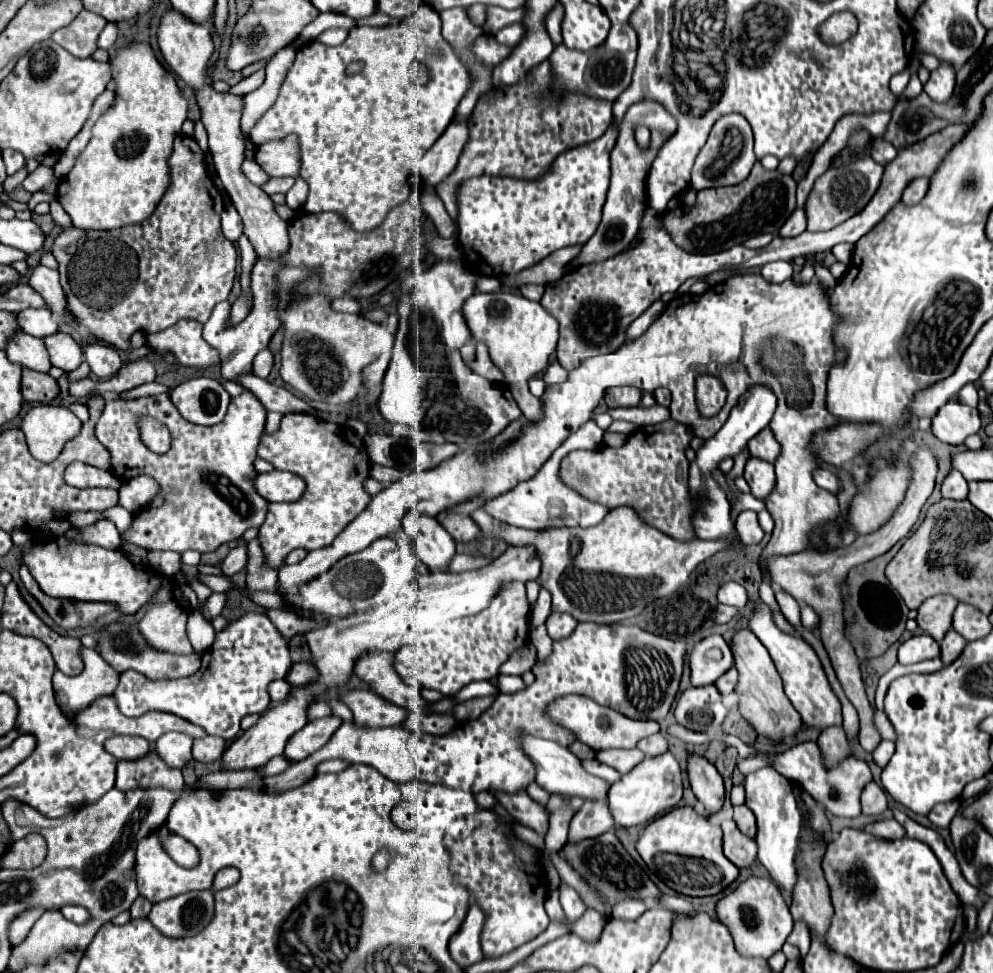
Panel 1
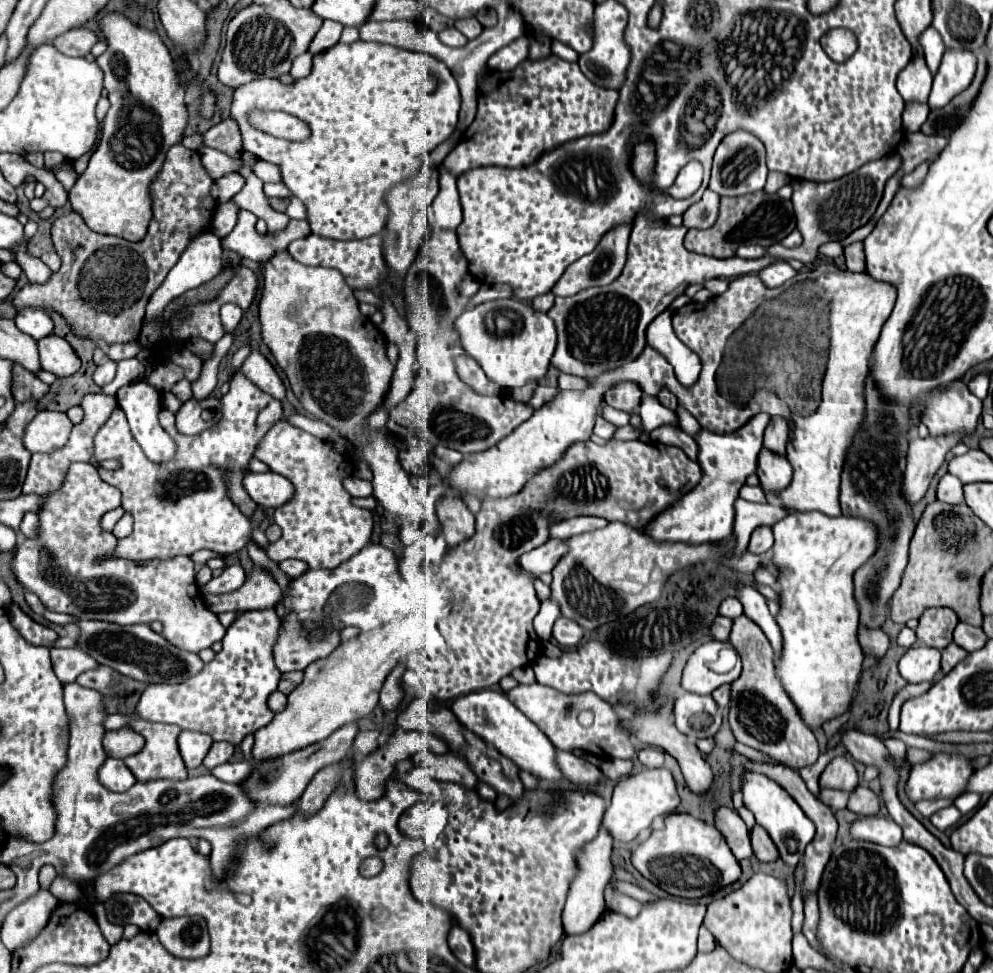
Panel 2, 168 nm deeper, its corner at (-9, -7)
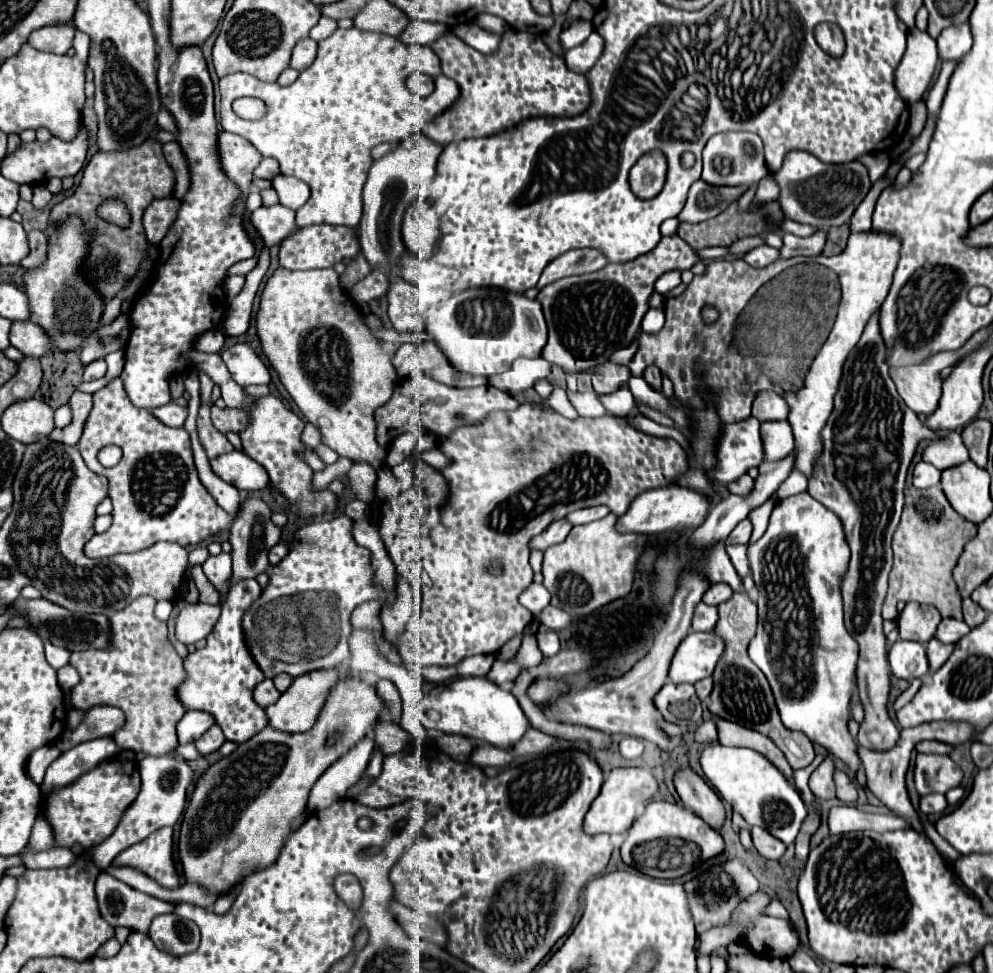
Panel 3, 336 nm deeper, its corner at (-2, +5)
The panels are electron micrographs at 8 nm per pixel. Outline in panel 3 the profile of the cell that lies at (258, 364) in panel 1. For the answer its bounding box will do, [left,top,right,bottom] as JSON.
[222,343,271,386]

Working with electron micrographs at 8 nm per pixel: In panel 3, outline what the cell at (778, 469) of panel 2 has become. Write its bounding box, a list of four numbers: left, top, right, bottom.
[761,422,793,460]

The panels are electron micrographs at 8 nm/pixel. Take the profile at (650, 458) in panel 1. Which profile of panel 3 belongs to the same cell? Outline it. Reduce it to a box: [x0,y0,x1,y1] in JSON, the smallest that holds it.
[379,404,691,666]

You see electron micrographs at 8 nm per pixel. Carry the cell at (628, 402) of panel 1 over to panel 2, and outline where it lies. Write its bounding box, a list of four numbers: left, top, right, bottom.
[604,382,642,412]

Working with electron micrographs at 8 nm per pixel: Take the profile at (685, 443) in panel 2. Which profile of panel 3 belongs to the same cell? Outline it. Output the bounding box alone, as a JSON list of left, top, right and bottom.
[637,404,674,427]

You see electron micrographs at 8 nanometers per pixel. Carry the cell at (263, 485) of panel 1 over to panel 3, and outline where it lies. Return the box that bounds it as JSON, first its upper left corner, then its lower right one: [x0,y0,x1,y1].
[211,450,269,492]

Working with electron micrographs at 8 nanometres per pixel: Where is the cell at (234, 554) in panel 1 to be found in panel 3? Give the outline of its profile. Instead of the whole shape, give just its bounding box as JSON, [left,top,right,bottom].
[203,554,231,592]

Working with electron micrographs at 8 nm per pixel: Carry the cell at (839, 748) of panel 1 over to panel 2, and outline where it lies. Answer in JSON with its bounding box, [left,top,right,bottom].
[820,756,858,792]

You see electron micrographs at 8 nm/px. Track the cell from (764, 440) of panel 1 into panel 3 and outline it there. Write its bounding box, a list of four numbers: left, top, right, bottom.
[753,392,789,422]

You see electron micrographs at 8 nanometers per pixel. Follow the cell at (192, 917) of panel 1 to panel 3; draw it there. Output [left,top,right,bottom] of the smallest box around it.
[149,914,199,954]

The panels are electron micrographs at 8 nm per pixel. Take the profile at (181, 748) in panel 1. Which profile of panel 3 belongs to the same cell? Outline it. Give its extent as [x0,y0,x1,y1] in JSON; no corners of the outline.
[177,712,215,744]

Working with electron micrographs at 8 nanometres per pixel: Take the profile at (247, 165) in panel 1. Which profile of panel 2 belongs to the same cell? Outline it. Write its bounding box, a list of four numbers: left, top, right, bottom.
[210,174,244,202]

